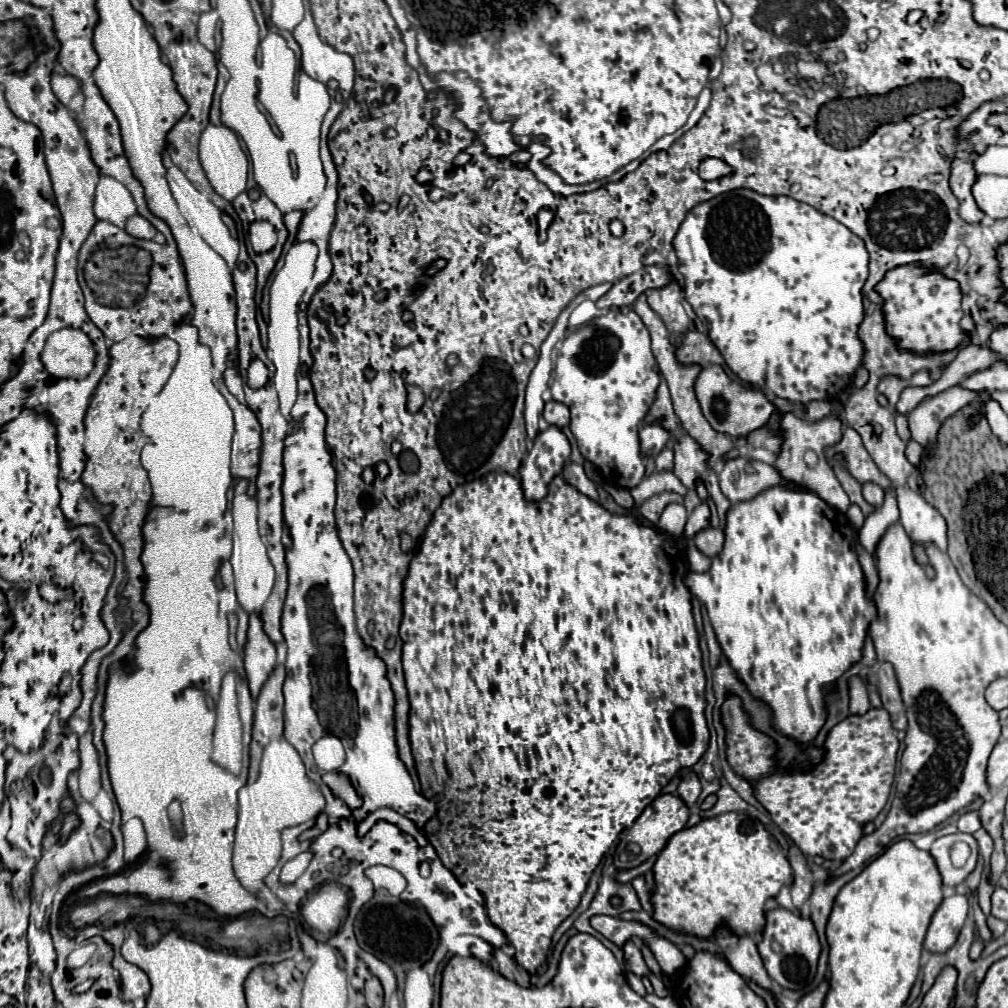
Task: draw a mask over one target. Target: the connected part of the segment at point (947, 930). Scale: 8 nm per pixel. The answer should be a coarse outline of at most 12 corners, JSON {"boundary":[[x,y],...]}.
{"boundary":[[966,895],[944,899],[930,921],[924,949],[948,951],[968,917]]}

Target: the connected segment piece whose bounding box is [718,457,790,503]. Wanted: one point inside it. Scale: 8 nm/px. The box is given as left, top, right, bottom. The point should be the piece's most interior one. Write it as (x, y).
(740, 479)

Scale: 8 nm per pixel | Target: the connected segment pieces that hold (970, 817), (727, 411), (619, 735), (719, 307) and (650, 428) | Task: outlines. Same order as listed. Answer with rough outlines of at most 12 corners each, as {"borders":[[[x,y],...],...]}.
{"borders":[[[968,811],[958,819],[962,833],[974,833],[980,825],[978,811]],[[704,367],[694,389],[716,431],[732,437],[774,413],[760,389]],[[488,473],[404,581],[422,795],[536,973],[708,747],[686,549]],[[792,197],[686,213],[684,297],[742,379],[834,399],[868,251]],[[660,423],[640,429],[642,455],[656,457],[670,433]]]}

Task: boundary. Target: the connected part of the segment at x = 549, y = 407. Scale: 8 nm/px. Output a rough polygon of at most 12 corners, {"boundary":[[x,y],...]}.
{"boundary":[[548,401],[544,419],[550,425],[566,427],[570,411],[564,403]]}

